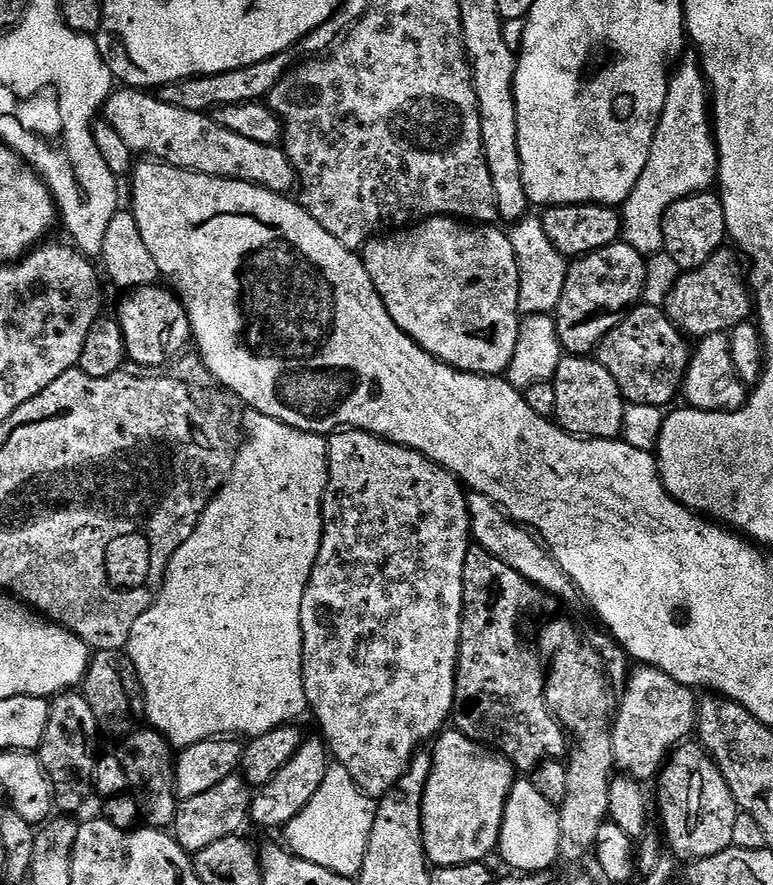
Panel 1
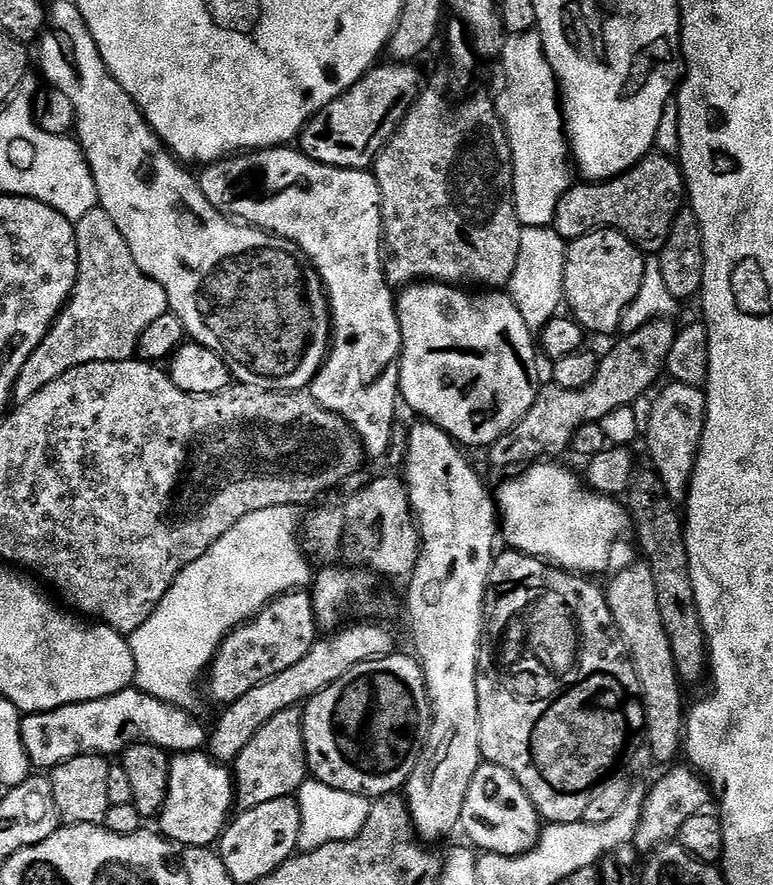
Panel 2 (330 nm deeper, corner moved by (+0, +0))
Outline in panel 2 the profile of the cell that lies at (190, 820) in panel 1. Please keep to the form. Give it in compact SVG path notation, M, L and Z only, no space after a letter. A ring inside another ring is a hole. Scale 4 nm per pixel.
M299 707L282 710L280 714L274 714L254 738L250 738L249 744L238 754L234 765L234 804L240 812L254 810L254 806L263 806L266 802L274 802L278 798L287 796L295 797L305 780L309 779L308 759L304 746L304 718Z

